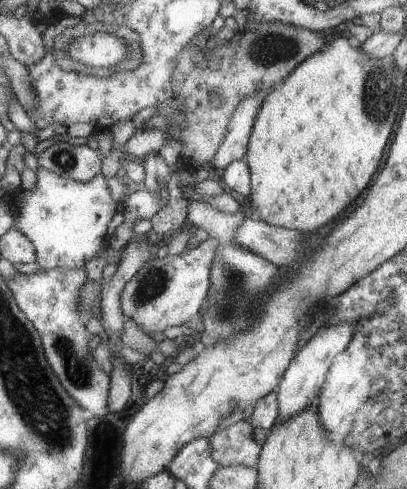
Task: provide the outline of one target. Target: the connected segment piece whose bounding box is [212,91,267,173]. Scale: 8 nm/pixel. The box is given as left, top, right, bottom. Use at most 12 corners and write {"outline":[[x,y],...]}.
{"outline":[[265,94],[243,100],[212,163],[218,173],[248,154]]}

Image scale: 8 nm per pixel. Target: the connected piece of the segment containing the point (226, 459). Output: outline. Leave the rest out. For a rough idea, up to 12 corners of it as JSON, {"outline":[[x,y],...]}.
{"outline":[[249,420],[210,440],[223,466],[258,467],[261,444]]}

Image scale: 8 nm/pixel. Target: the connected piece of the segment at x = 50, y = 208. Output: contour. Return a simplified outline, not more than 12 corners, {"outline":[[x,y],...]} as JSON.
{"outline":[[102,175],[99,188],[35,190],[6,203],[41,269],[82,268],[126,222]]}

